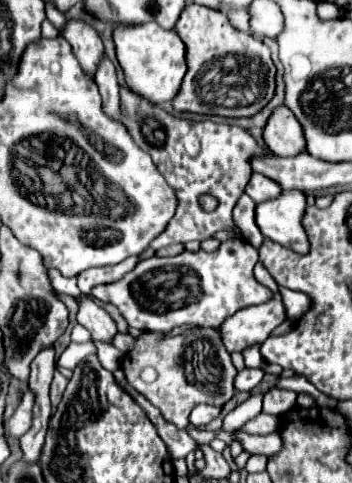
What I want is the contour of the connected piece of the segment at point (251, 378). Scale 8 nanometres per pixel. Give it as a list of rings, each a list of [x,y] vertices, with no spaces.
[[[245,368],[236,376],[236,389],[251,392],[263,379],[264,372],[260,368]]]

